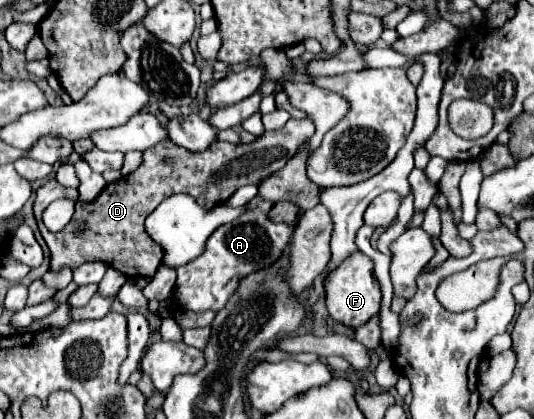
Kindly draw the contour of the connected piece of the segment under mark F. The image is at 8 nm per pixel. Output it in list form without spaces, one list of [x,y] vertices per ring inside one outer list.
[[[353,252],[353,256],[349,256],[349,260],[345,260],[345,264],[341,264],[341,268],[337,268],[337,272],[333,272],[333,276],[323,282],[323,286],[327,310],[331,318],[343,326],[357,328],[379,312],[381,288],[373,272],[373,260],[363,252]]]

